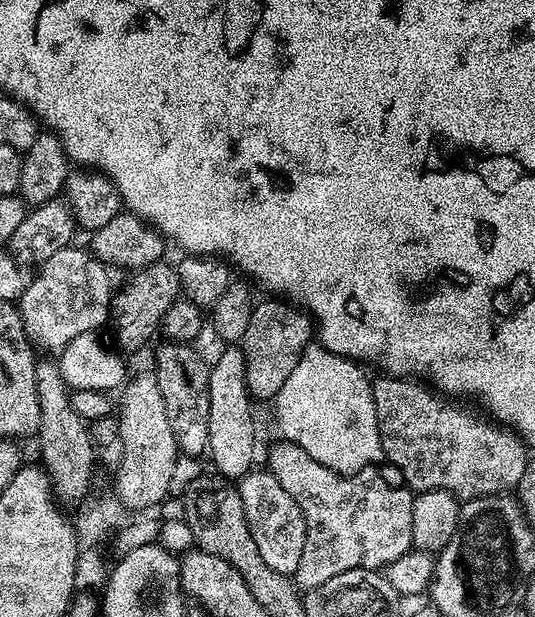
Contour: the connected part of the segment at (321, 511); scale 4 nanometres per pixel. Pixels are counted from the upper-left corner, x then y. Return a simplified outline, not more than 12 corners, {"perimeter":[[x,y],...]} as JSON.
{"perimeter":[[281,439],[267,471],[298,502],[307,590],[412,548],[412,498]]}

